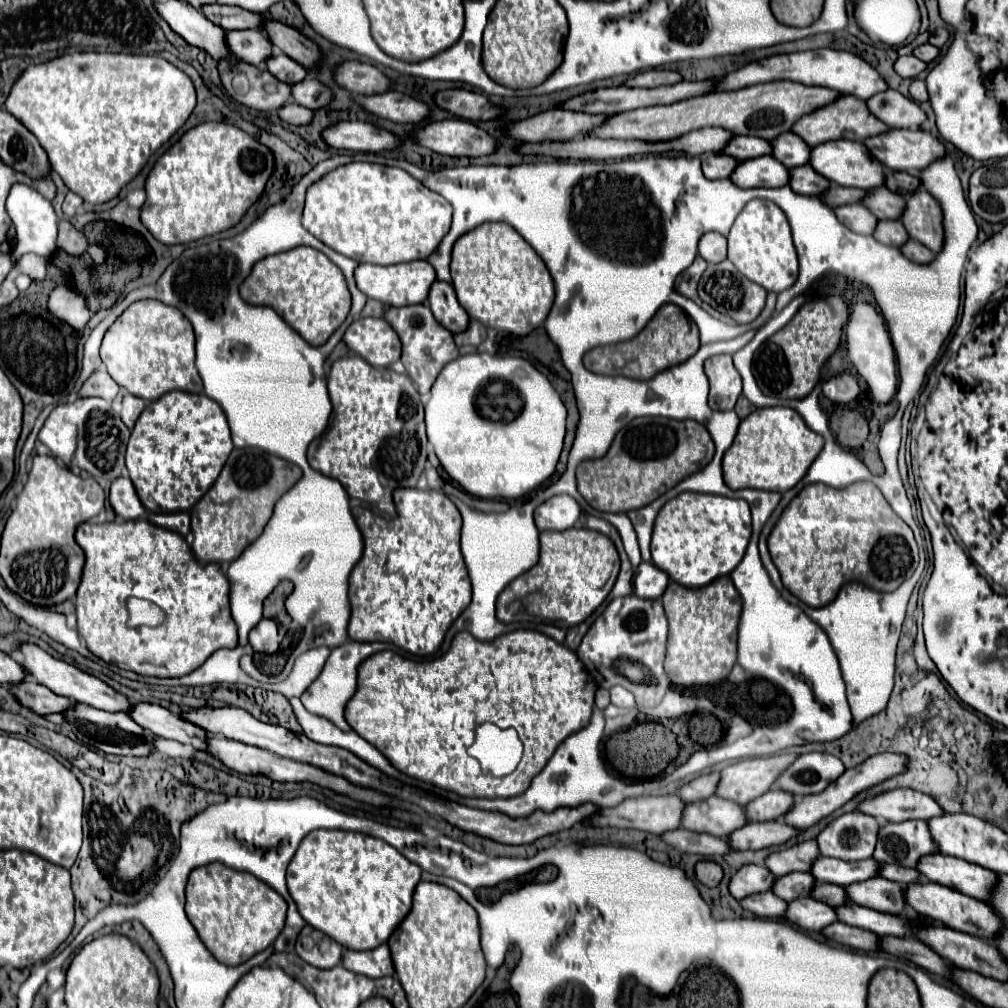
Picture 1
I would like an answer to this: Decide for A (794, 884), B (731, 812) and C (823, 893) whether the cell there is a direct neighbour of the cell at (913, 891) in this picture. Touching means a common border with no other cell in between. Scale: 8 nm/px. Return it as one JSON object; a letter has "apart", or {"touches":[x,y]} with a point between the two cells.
{"A":"apart","B":"apart","C":"apart"}

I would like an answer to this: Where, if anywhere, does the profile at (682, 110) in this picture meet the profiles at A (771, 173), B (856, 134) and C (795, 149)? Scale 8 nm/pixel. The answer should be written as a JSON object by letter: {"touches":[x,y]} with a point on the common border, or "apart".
{"A":"apart","B":{"touches":[813,110]},"C":{"touches":[779,135]}}

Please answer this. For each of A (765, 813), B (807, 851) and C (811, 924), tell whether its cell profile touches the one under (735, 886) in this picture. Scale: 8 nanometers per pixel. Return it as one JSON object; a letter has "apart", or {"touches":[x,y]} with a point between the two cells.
{"A":"apart","B":{"touches":[769,871]},"C":"apart"}

